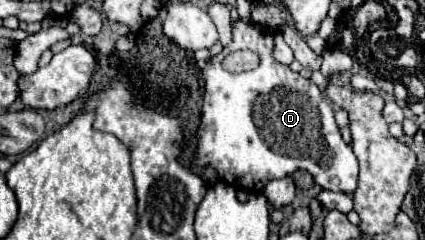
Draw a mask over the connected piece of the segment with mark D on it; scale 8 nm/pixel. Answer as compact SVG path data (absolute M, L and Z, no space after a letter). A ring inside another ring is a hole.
M241 20L231 22L233 40L223 48L219 56L213 56L211 62L203 68L205 76L205 98L203 98L203 116L199 126L199 144L195 164L213 166L223 182L233 182L235 188L245 188L247 192L261 192L267 182L275 178L291 176L295 170L309 170L315 182L331 192L353 194L357 188L357 158L349 144L343 142L341 132L333 118L331 100L321 94L321 90L311 82L301 78L297 72L291 72L289 66L283 66L273 60L273 38L275 32L267 26L245 24ZM233 50L253 50L261 56L261 64L255 70L231 74L223 70L221 58Z

